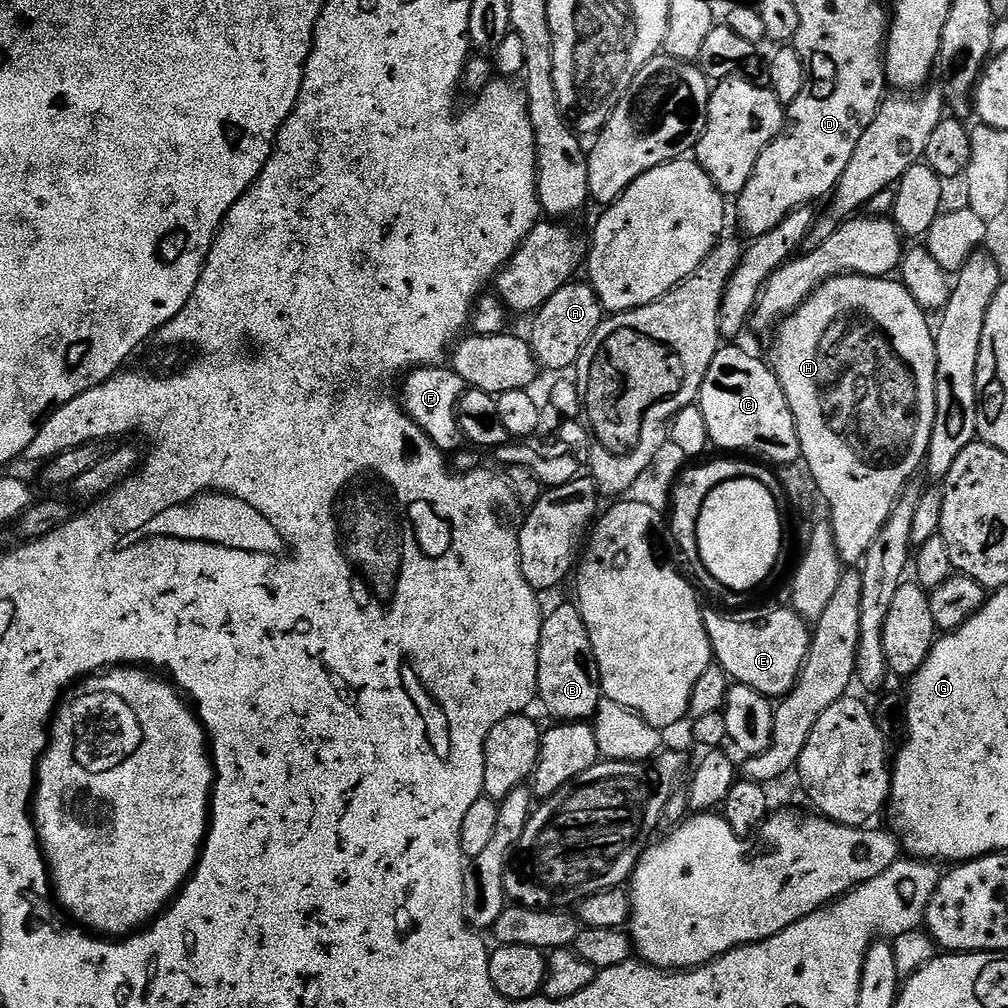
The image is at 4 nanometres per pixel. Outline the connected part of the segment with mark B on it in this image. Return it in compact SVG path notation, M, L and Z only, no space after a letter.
M575 603L560 604L552 613L543 617L540 625L540 645L538 646L538 686L536 687L539 703L544 703L544 708L553 717L556 722L588 722L596 715L596 708L600 705L602 693L600 690L600 671L598 670L598 662L594 658L594 650L590 646L590 634L586 630L586 622L582 622L582 614L579 607Z

